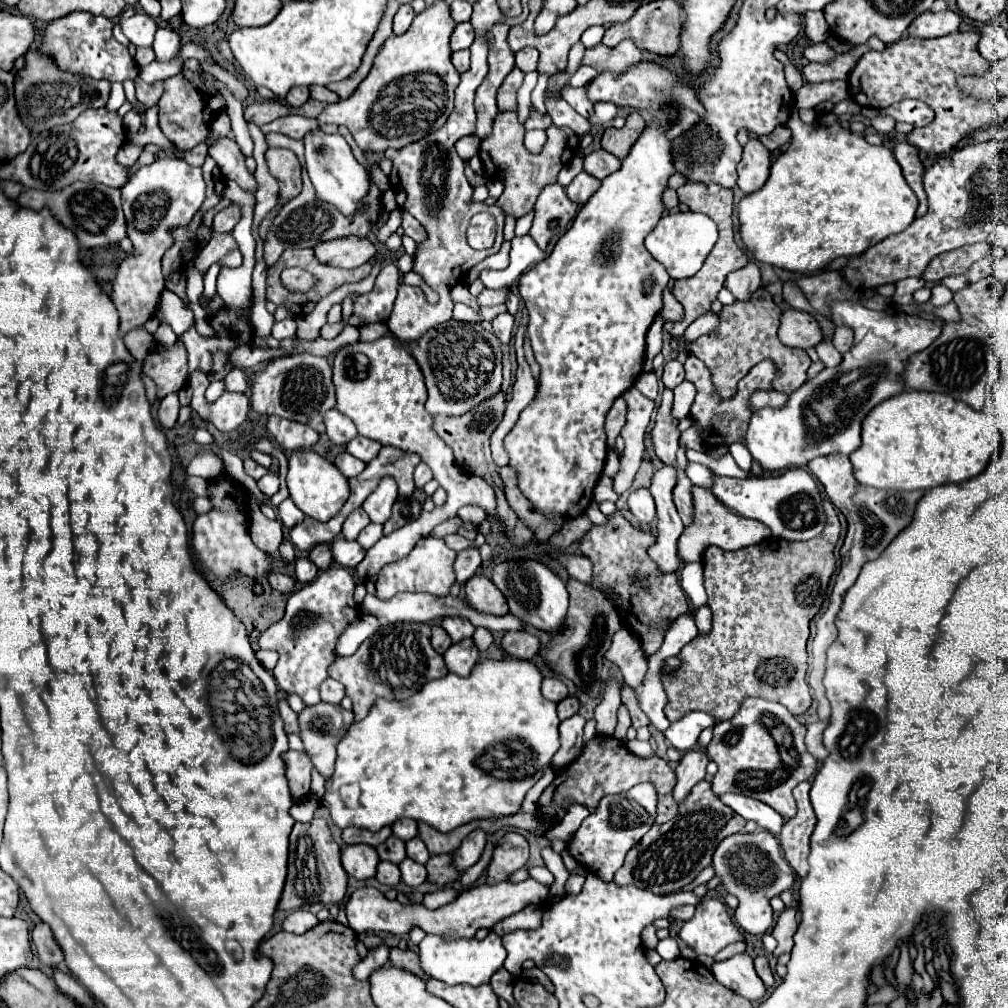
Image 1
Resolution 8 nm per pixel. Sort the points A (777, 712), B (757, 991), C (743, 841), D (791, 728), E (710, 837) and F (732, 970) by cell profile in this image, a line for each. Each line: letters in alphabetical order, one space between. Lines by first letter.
A D
B F
C
E

